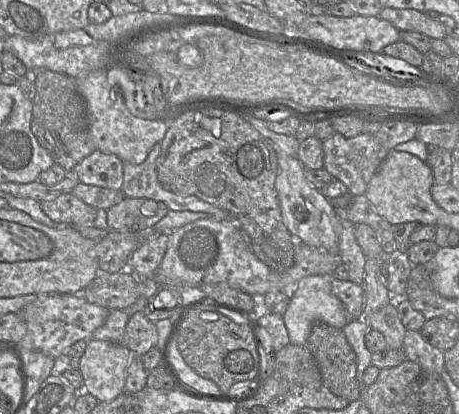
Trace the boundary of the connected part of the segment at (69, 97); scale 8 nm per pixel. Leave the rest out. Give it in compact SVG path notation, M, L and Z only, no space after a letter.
M38 69L31 75L36 87L31 131L52 156L54 163L72 172L78 163L96 150L88 128L86 106L77 91L75 78L47 69Z

